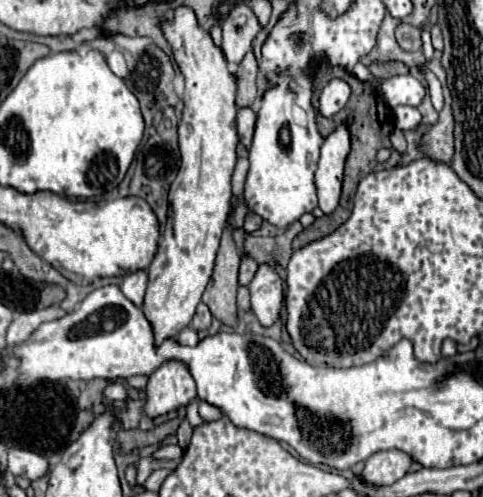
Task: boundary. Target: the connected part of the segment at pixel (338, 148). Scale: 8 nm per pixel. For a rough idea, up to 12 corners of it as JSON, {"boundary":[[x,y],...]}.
{"boundary":[[347,123],[321,147],[315,185],[323,213],[335,211],[351,151]]}

